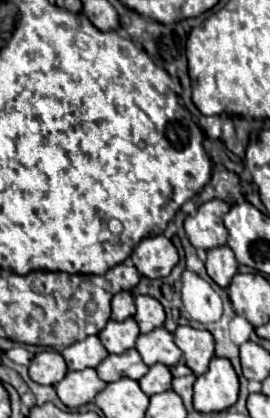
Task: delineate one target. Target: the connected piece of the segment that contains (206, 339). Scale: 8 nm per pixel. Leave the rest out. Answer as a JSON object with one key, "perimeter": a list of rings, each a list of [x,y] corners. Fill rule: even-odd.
{"perimeter":[[[178,326],[174,332],[174,342],[182,350],[186,366],[196,376],[208,370],[208,364],[214,358],[214,338],[208,330],[196,330],[192,326]]]}

